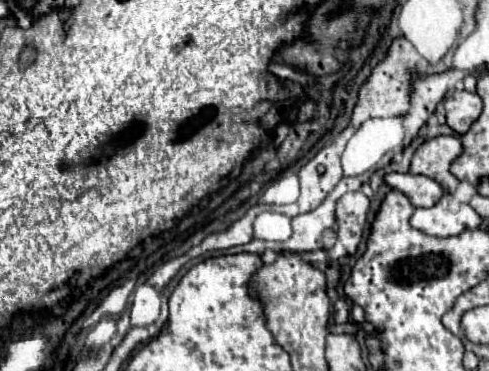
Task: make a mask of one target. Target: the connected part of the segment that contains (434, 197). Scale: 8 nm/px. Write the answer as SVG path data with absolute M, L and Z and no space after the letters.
M388 173L384 181L410 197L414 207L432 207L444 197L444 187L430 177L412 173Z

